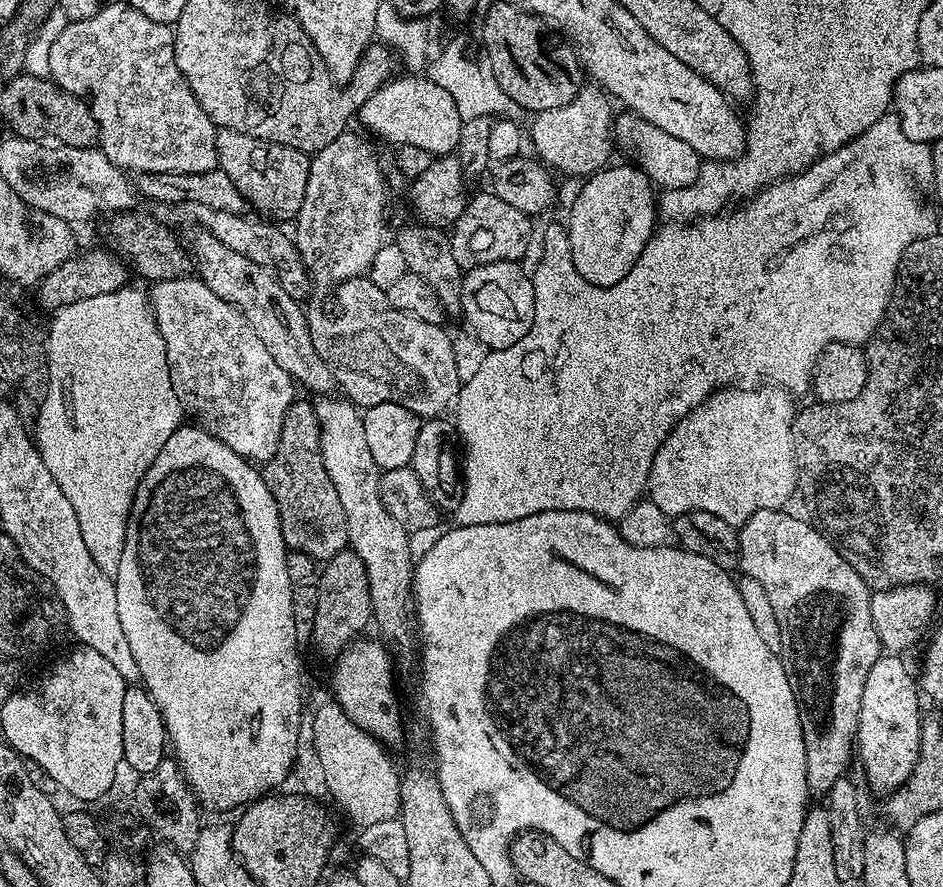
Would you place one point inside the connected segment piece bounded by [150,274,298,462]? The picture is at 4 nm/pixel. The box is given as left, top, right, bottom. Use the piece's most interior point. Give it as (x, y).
(225, 378)

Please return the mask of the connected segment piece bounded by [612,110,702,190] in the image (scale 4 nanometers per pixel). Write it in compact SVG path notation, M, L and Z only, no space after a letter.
M624 110L621 113L612 125L615 147L619 151L621 148L629 156L627 159L640 168L657 189L685 188L698 178L702 158L687 142L674 138L674 134L666 134L666 130L658 130L658 126L646 122L634 112Z

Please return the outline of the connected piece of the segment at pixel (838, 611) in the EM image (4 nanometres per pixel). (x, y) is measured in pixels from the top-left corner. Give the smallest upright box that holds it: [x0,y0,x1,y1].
[739,508,882,797]

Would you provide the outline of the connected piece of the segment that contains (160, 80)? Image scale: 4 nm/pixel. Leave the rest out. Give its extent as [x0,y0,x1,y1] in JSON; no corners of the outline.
[50,2,218,174]

